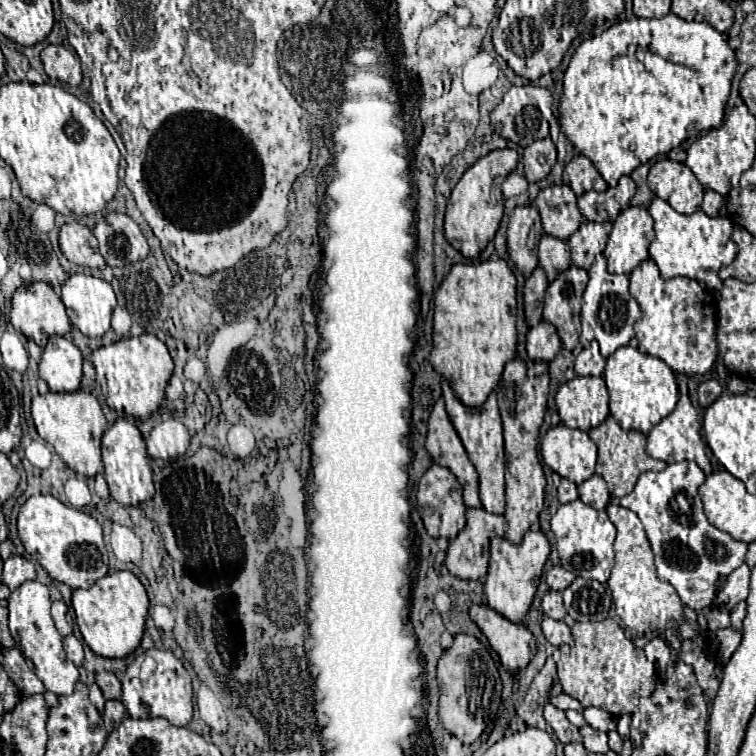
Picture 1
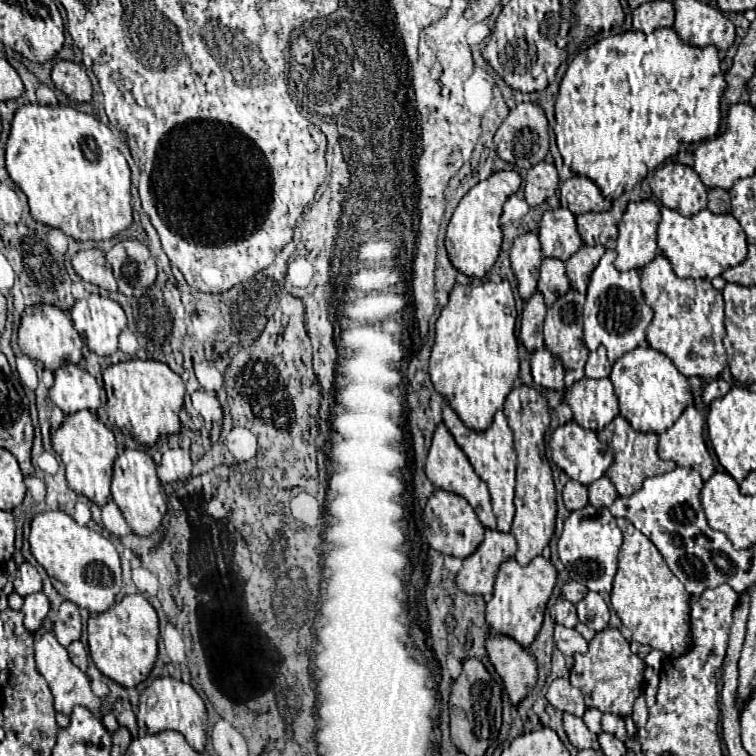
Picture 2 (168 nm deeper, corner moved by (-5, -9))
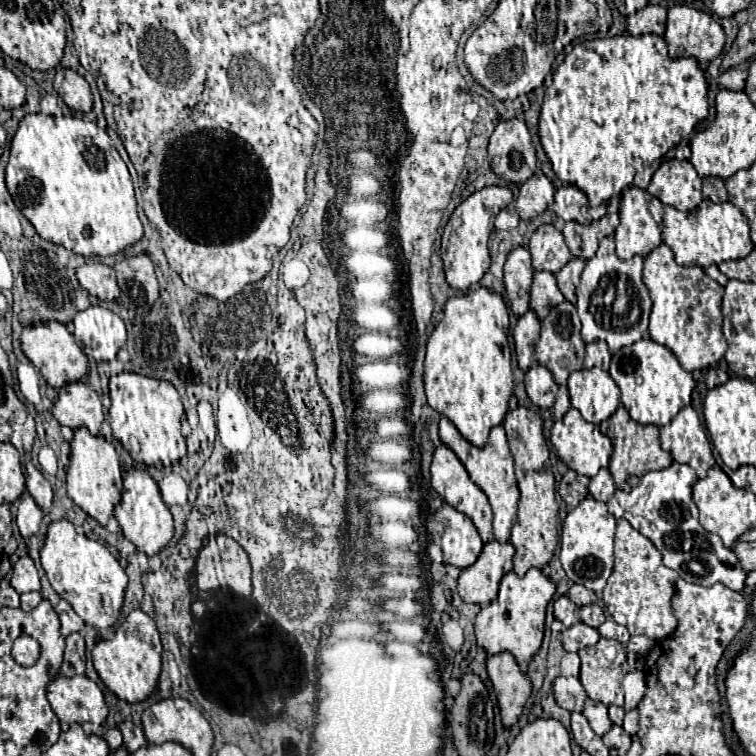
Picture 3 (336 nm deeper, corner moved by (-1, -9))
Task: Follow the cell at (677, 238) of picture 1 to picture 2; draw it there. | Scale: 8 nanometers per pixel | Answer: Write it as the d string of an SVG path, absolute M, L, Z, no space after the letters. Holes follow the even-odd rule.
M661 207L661 223L657 231L659 253L665 255L679 279L715 279L725 269L735 267L747 257L747 237L739 221L733 215L715 215L709 209L699 211L693 217L683 217L679 211Z

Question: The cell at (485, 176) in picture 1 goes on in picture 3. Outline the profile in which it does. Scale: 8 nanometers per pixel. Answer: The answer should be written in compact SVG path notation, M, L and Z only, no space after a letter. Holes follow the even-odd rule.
M485 187L469 195L453 213L443 231L441 243L441 259L445 265L447 283L453 289L467 291L471 285L477 285L479 279L489 269L489 235L493 231L493 221L501 209L505 209L513 201L513 195L507 187Z

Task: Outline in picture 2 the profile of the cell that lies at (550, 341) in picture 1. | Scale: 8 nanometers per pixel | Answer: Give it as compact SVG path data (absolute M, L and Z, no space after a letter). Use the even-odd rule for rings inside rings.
M547 347L537 349L531 355L531 373L535 385L547 387L547 389L557 389L563 391L563 377L565 377L565 367L557 355L553 355Z

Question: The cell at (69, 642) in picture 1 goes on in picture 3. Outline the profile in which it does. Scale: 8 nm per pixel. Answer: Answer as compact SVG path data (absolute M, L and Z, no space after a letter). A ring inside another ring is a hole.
M71 633L67 637L61 673L65 677L85 675L85 639L83 639L83 633Z

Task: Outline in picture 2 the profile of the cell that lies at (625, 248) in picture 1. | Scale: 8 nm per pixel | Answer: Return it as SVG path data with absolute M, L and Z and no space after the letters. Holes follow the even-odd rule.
M631 201L619 223L615 269L641 269L657 257L659 207L653 201Z

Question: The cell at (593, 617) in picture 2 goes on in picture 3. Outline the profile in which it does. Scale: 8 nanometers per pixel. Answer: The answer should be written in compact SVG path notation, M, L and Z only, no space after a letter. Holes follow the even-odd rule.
M585 605L581 607L581 621L587 623L589 627L599 627L603 621L605 621L605 615L603 615L603 609L599 605Z

